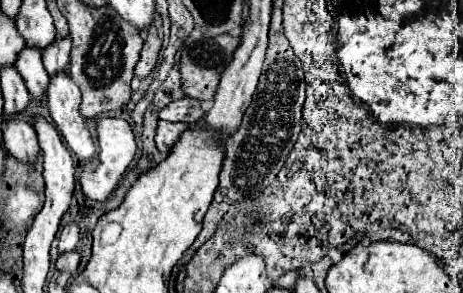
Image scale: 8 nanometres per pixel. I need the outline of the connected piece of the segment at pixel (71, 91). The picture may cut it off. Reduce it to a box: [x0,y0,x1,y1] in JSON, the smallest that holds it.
[46,71,96,161]

